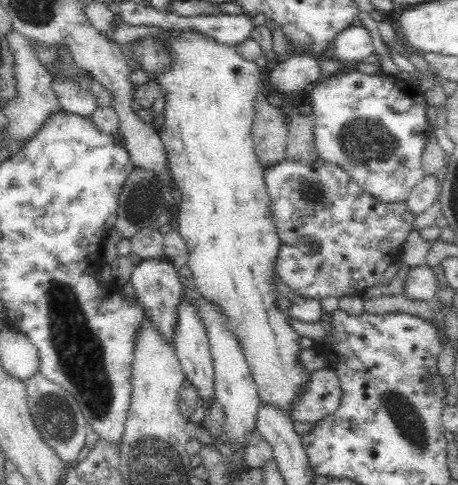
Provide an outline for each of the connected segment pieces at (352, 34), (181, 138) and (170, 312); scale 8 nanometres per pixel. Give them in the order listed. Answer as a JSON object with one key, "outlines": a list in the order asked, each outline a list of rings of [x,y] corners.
{"outlines":[[[[355,23],[335,36],[330,55],[338,61],[351,61],[374,54],[370,31]]],[[[161,28],[156,36],[148,36],[168,51],[170,64],[156,72],[154,81],[164,89],[163,124],[159,128],[167,162],[182,192],[179,202],[178,228],[189,250],[188,266],[202,297],[220,305],[228,317],[228,325],[238,337],[246,363],[257,384],[259,397],[288,413],[298,388],[311,376],[299,362],[299,335],[287,324],[289,312],[276,306],[277,293],[272,285],[276,269],[276,252],[280,239],[276,234],[270,197],[264,182],[264,166],[256,154],[251,126],[255,100],[260,92],[262,65],[248,61],[233,46],[220,44],[212,37],[192,32]]],[[[144,258],[135,262],[134,270],[130,274],[135,297],[143,306],[148,319],[160,335],[166,337],[172,344],[173,333],[176,327],[177,307],[183,298],[183,287],[180,285],[178,271],[166,258]]]]}

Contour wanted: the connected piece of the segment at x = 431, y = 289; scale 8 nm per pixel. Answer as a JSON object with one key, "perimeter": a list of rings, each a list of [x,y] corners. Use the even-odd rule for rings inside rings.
{"perimeter":[[[429,264],[411,267],[405,286],[407,288],[404,290],[406,297],[430,304],[434,304],[439,292],[438,278]]]}

